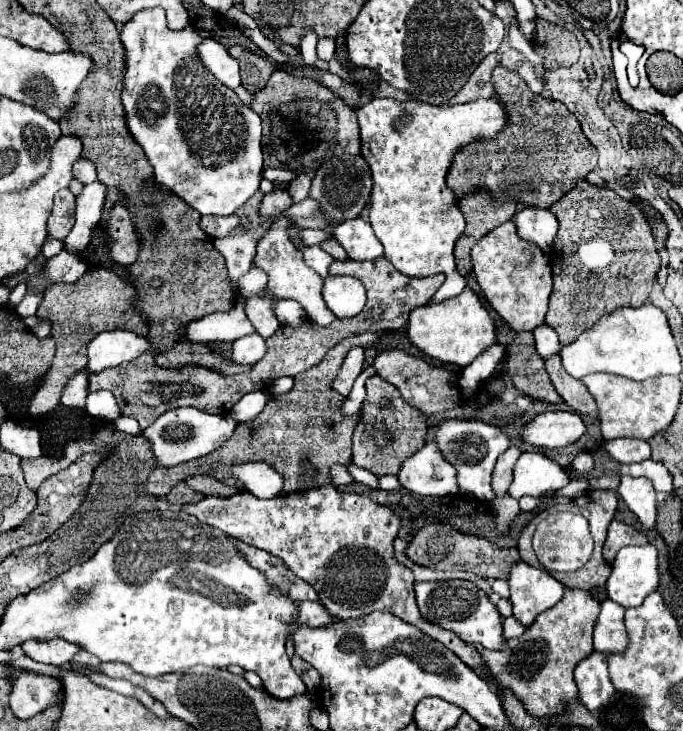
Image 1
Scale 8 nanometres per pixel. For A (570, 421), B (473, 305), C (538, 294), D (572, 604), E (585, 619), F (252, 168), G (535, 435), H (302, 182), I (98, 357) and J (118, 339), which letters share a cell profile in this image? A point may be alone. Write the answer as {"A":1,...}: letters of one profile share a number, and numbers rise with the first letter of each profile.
{"A":1,"B":2,"C":3,"D":4,"E":4,"F":5,"G":1,"H":6,"I":7,"J":7}

